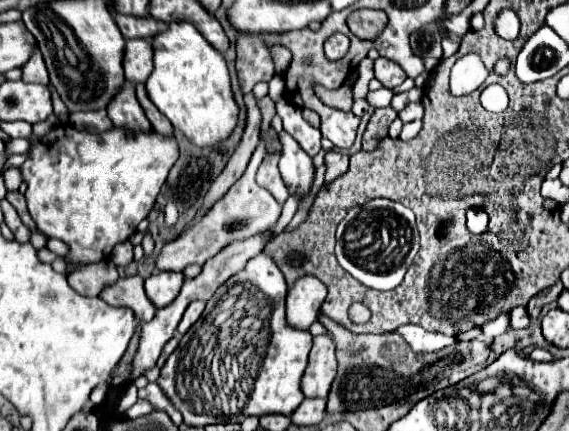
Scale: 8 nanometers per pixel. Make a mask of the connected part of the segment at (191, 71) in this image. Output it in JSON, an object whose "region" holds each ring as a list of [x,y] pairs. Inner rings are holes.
{"region":[[[171,22],[165,32],[153,38],[153,66],[145,82],[147,94],[175,130],[195,146],[215,146],[231,136],[239,108],[233,100],[227,64],[193,24]]]}

